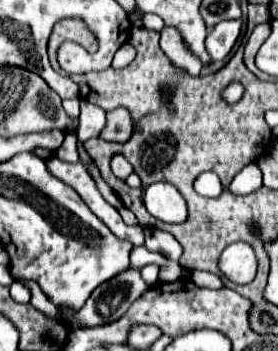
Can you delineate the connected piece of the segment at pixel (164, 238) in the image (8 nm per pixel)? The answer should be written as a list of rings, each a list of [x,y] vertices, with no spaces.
[[[155,228],[145,230],[145,248],[149,248],[151,252],[159,252],[171,260],[179,260],[181,256],[179,242],[171,234],[163,230],[155,230]]]

